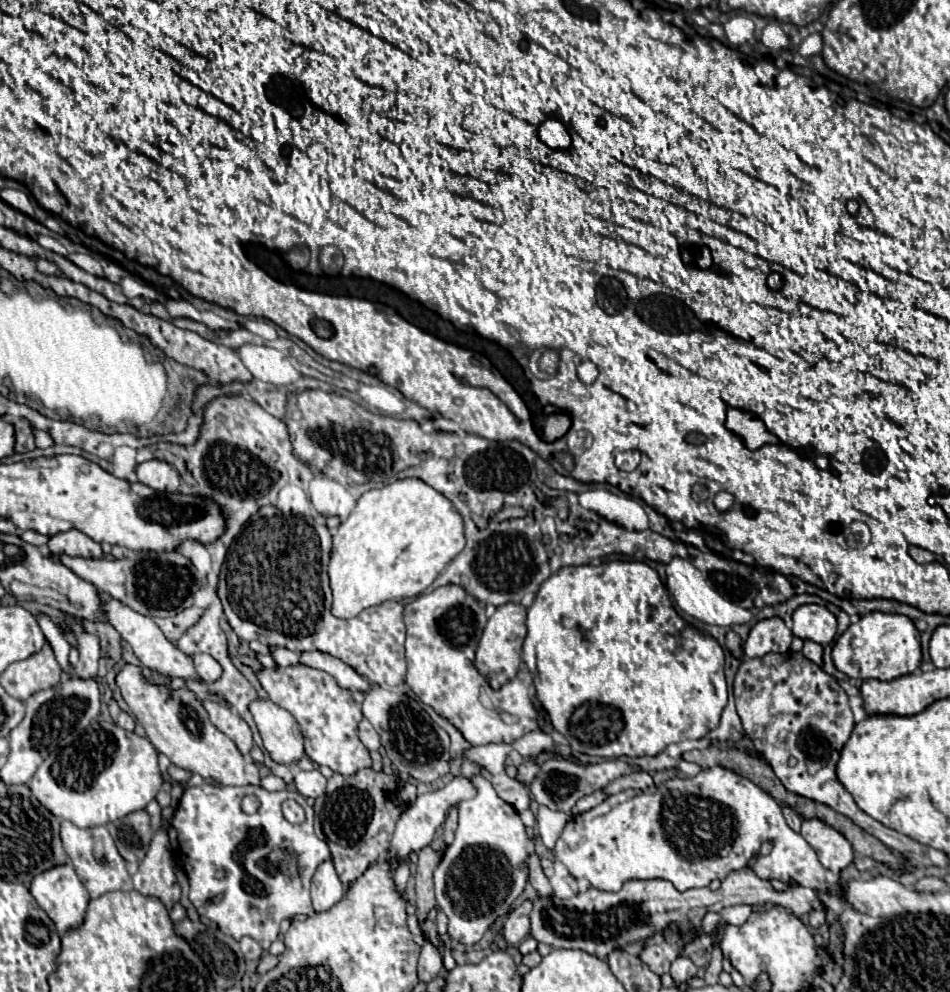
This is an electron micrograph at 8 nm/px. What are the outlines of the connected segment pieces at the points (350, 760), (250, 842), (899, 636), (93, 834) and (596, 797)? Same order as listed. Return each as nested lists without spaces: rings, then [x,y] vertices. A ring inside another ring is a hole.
[[[306,665],[262,669],[256,675],[262,687],[268,691],[268,697],[282,709],[290,711],[298,721],[306,741],[306,755],[314,763],[328,765],[332,771],[342,775],[352,775],[358,769],[370,767],[368,749],[362,745],[362,741],[358,741],[356,735],[358,721],[362,719],[362,693],[342,689],[332,675]]]
[[[204,783],[200,787],[184,787],[184,793],[180,797],[178,809],[172,819],[170,837],[174,841],[176,856],[178,861],[181,861],[182,869],[188,871],[186,875],[190,881],[190,901],[194,903],[198,913],[214,921],[222,933],[234,937],[236,941],[248,935],[256,939],[262,945],[262,949],[268,949],[270,943],[276,941],[282,919],[290,919],[298,913],[310,915],[314,911],[310,903],[310,879],[316,867],[322,861],[330,859],[328,845],[320,841],[312,831],[312,819],[314,819],[314,811],[306,803],[306,797],[302,797],[298,791],[284,789],[284,791],[270,793],[256,785],[216,787],[210,783]],[[250,793],[254,793],[260,799],[260,809],[254,815],[246,815],[240,809],[242,797]],[[284,799],[294,799],[306,809],[304,823],[290,825],[284,819],[282,809],[280,809]]]
[[[866,613],[856,623],[850,623],[850,627],[836,639],[832,661],[838,671],[852,679],[892,681],[896,677],[914,673],[920,667],[920,637],[914,629],[914,623],[906,615]]]
[[[62,821],[60,837],[62,837],[64,851],[66,851],[68,859],[70,859],[70,863],[74,865],[80,881],[84,883],[84,887],[88,889],[92,899],[96,899],[96,897],[100,897],[100,895],[104,895],[108,891],[122,889],[130,881],[130,875],[126,871],[126,861],[118,853],[116,845],[114,845],[114,839],[110,837],[106,827],[80,829],[80,827],[72,825],[70,821]]]
[[[598,789],[598,791],[594,791],[594,793],[590,793],[590,795],[586,795],[586,797],[582,797],[576,805],[574,805],[574,809],[570,811],[570,815],[574,817],[574,815],[580,815],[580,813],[584,813],[584,811],[588,811],[588,809],[592,809],[592,807],[596,807],[596,805],[600,805],[604,799],[606,799],[608,795],[602,791],[602,789]]]

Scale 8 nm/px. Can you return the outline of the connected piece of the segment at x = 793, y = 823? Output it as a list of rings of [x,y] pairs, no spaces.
[[[782,807],[782,813],[784,813],[784,819],[786,819],[786,823],[794,829],[794,831],[800,831],[800,823],[802,823],[802,817],[794,811],[794,809],[790,809],[790,807]]]

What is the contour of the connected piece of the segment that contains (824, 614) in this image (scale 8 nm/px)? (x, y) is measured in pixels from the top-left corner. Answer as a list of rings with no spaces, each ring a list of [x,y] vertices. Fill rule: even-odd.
[[[800,605],[794,613],[792,613],[792,621],[794,621],[794,625],[792,625],[792,633],[796,635],[796,637],[800,637],[800,639],[810,639],[810,641],[816,641],[816,643],[820,643],[820,645],[826,645],[826,643],[830,643],[832,639],[834,639],[834,635],[836,635],[836,617],[824,607],[824,605]]]

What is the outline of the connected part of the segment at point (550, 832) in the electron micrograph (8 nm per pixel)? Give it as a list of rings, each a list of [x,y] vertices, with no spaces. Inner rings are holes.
[[[544,805],[538,809],[538,815],[536,815],[536,823],[538,823],[538,833],[544,841],[544,845],[548,849],[554,847],[556,839],[560,837],[564,825],[570,821],[570,815],[568,813],[558,813],[558,811],[552,811],[552,809],[546,809]]]

